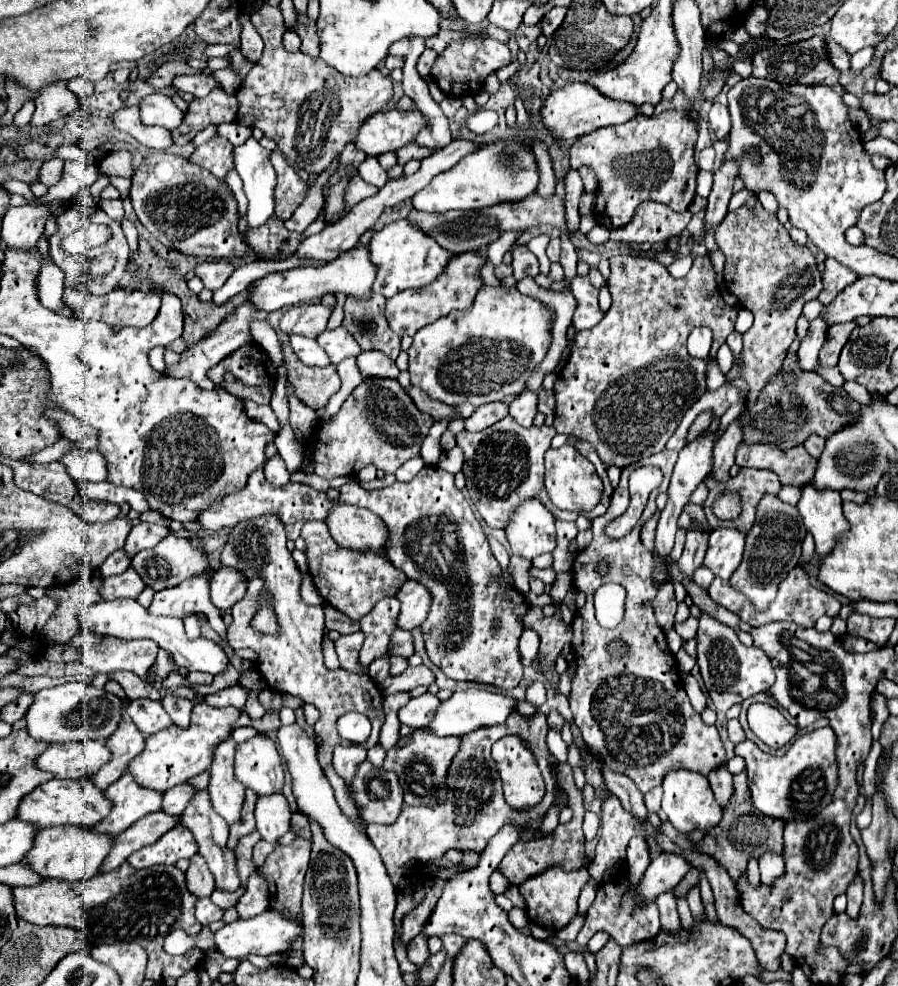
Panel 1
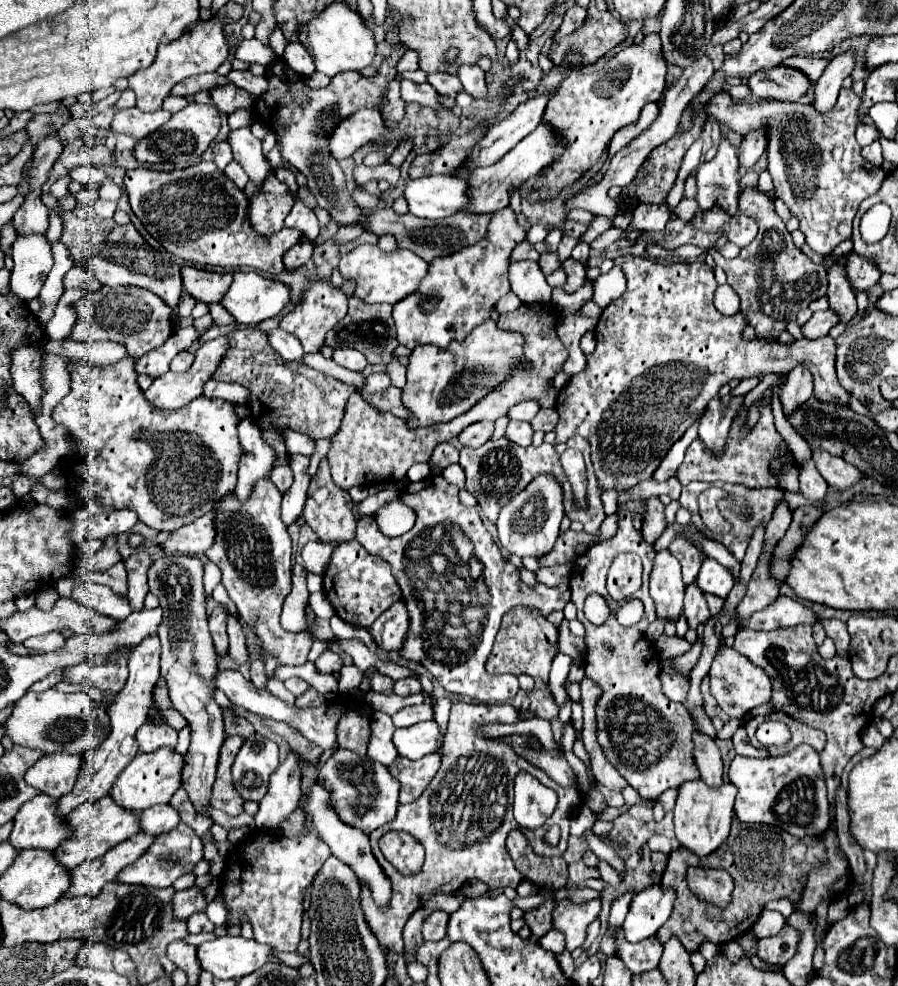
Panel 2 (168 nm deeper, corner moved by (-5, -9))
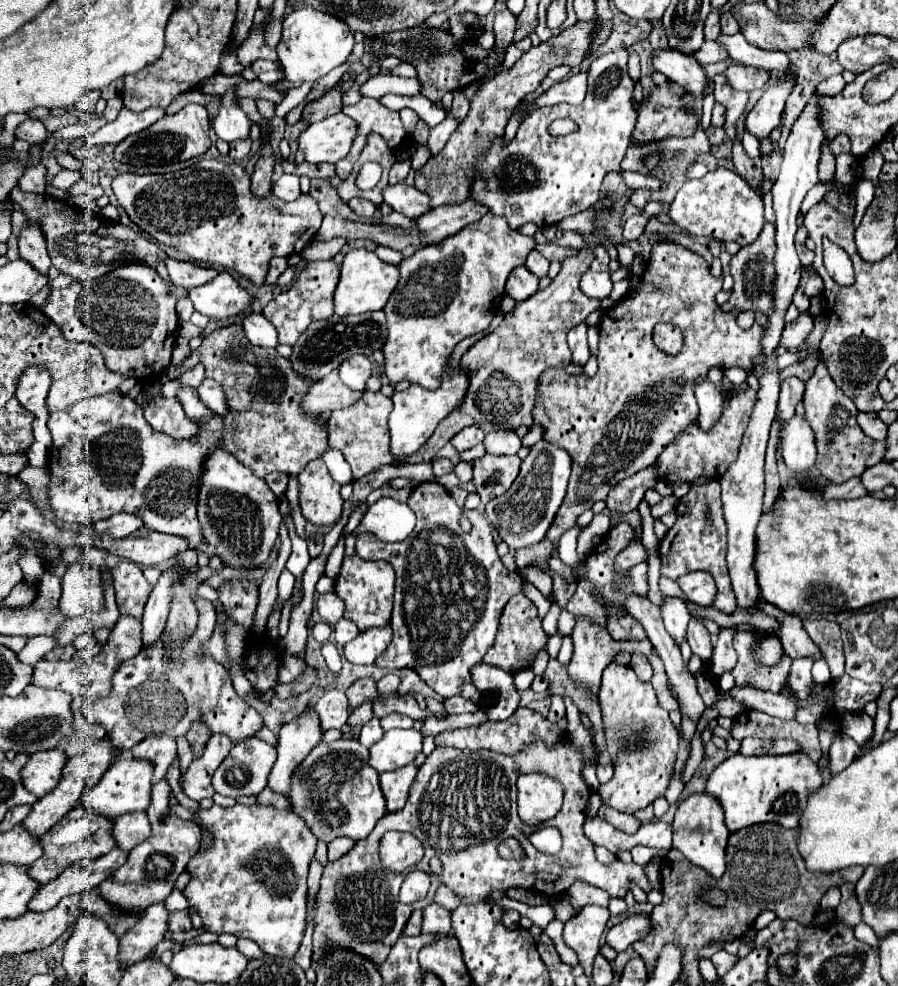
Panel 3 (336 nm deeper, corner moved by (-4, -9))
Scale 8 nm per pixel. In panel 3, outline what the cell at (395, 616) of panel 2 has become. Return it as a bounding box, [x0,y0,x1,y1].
[344,626,392,664]

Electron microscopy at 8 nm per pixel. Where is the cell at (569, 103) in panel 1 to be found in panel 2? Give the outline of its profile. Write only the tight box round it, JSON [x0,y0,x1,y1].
[463,124,563,214]

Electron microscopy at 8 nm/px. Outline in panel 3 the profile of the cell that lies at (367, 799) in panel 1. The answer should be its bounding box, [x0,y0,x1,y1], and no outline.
[290,738,388,842]

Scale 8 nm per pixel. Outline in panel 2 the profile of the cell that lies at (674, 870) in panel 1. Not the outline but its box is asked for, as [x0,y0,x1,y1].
[623,884,675,942]

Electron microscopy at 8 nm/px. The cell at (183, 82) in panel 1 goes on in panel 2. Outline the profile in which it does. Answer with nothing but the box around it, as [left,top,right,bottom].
[211,84,255,114]

